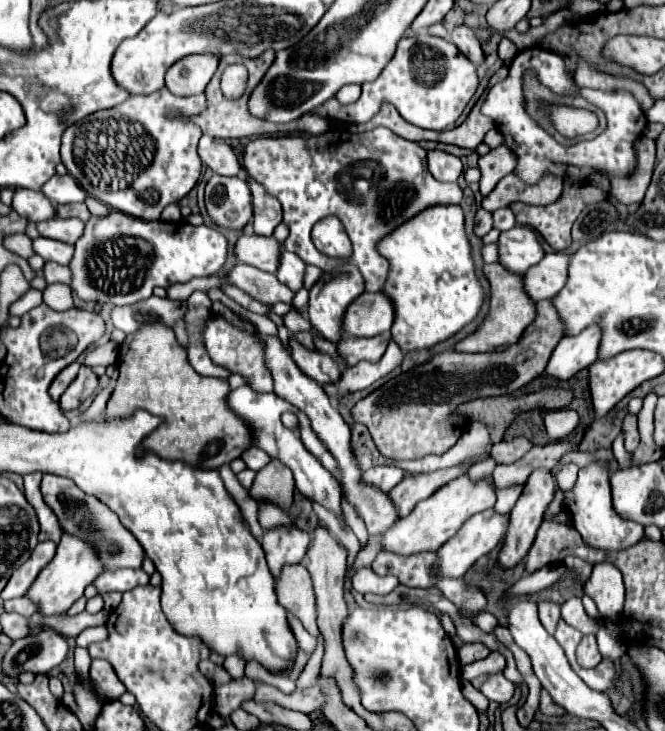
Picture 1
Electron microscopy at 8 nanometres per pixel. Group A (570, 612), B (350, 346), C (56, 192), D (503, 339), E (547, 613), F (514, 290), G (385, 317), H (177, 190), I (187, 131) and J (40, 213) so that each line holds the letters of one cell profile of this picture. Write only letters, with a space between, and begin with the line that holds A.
A
B
C
D F
E
G
H I
J

